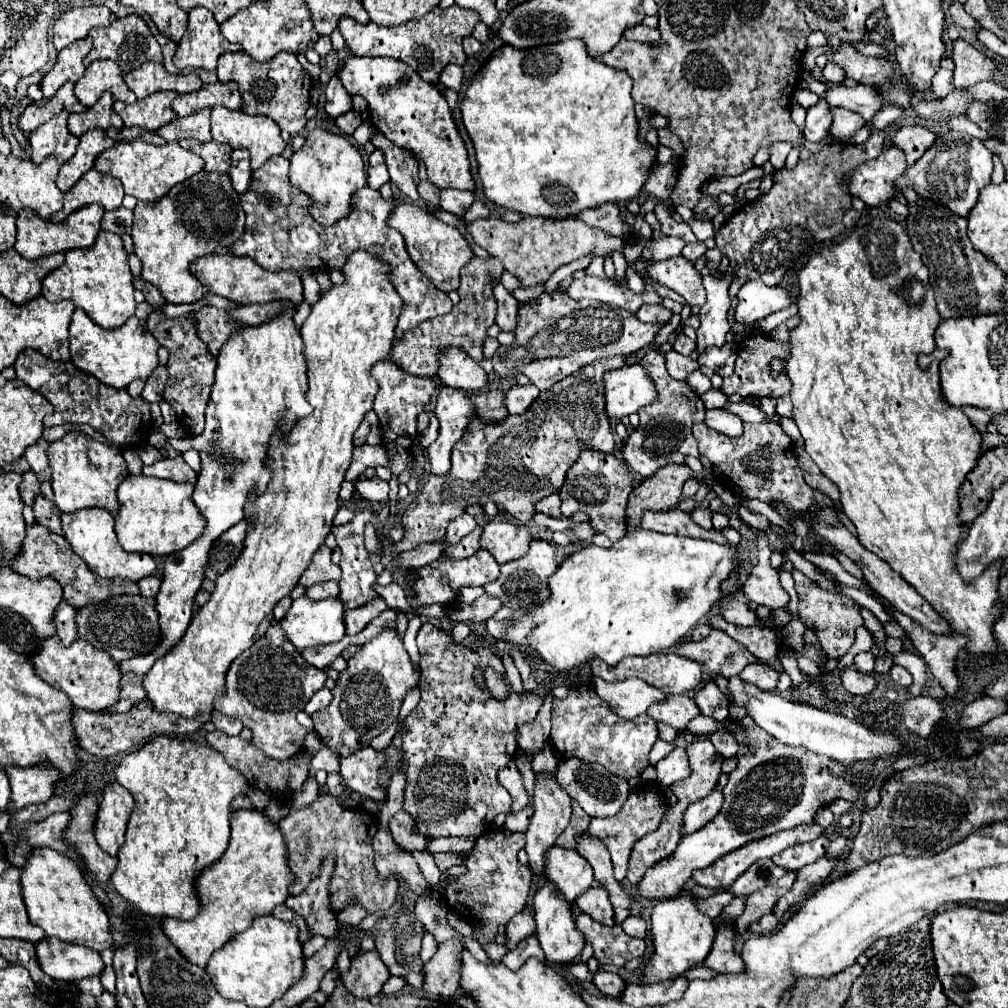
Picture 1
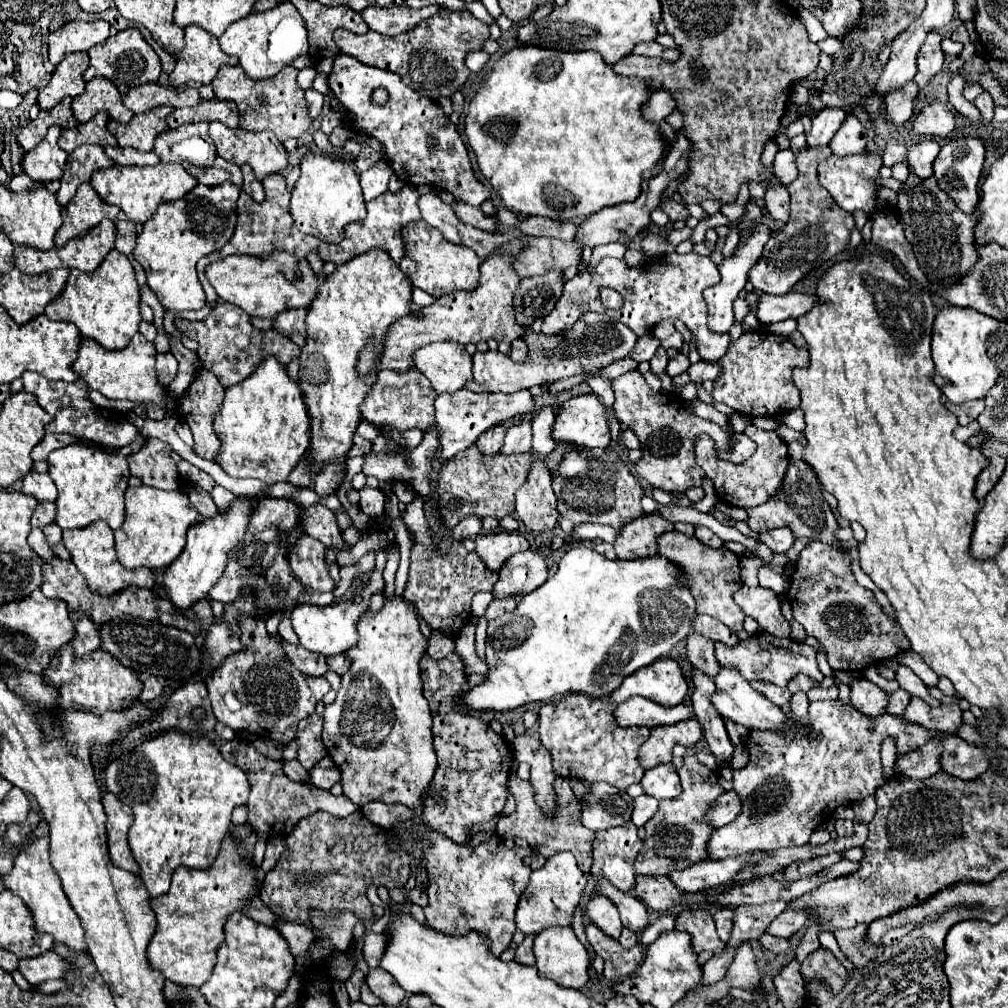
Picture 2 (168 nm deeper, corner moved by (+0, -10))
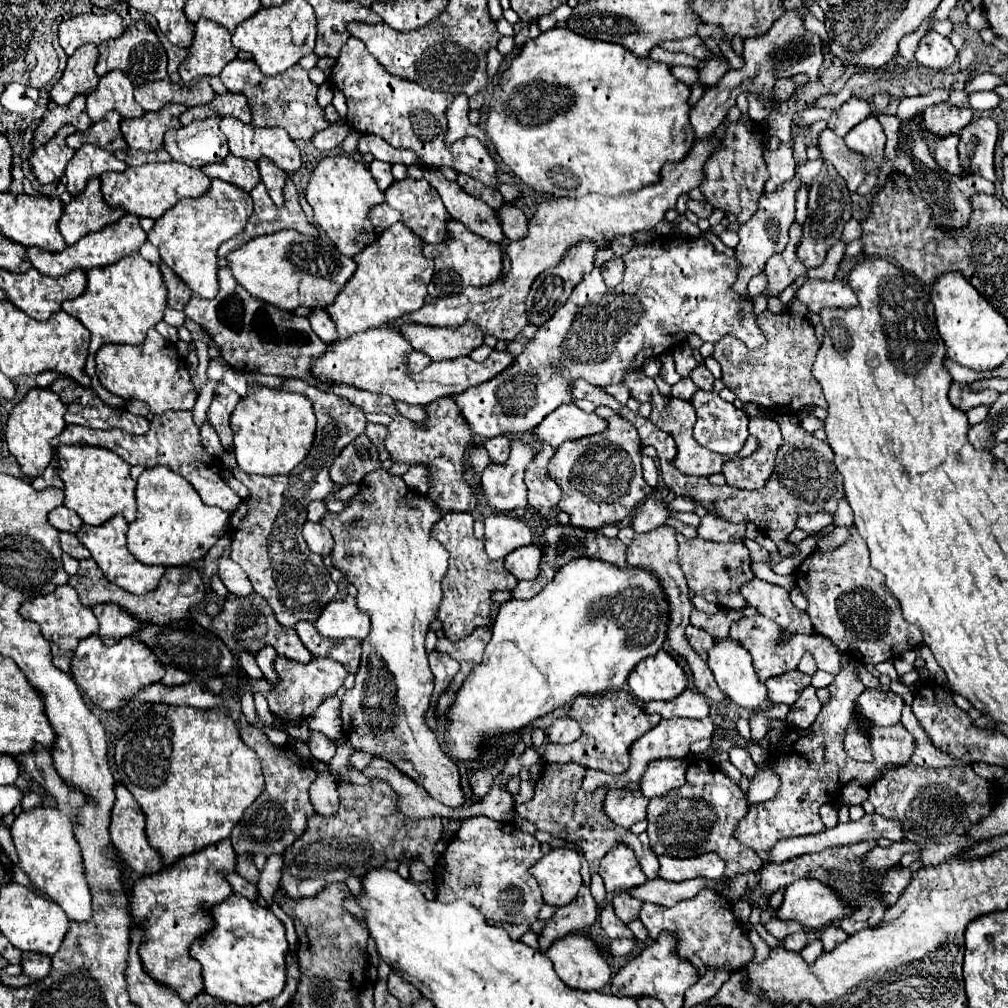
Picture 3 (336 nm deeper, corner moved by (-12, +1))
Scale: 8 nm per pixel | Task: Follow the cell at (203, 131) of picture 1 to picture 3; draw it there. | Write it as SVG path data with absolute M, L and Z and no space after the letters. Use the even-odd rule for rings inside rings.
M219 117L195 121L193 125L169 129L163 149L177 161L189 167L219 163L229 155L225 135L219 129Z

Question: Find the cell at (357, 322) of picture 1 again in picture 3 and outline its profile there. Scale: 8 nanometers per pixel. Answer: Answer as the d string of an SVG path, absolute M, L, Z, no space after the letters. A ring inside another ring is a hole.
M403 223L387 227L379 239L355 255L355 259L355 275L337 295L335 303L327 307L327 313L337 325L339 339L351 337L353 333L371 329L375 325L383 325L385 321L393 321L423 307L435 265L431 259L423 257L423 241L409 227Z

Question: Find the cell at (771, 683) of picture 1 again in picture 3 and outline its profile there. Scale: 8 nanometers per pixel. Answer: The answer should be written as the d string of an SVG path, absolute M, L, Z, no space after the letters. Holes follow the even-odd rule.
M795 669L781 677L771 677L769 681L765 681L765 687L771 703L785 703L793 707L793 703L799 699L803 689L809 687L809 683L811 683L811 675Z

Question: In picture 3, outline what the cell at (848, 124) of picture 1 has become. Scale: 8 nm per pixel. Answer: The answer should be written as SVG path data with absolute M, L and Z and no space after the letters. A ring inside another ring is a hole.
M873 115L867 117L867 121L861 121L861 125L855 125L845 135L845 145L863 157L863 167L867 173L875 171L885 159L885 133Z

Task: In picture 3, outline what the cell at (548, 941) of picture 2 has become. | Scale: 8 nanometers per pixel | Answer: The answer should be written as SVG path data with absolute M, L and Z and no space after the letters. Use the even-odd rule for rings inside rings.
M571 933L565 939L553 943L547 951L557 975L571 989L601 991L611 979L611 967L599 953L597 945L581 933Z

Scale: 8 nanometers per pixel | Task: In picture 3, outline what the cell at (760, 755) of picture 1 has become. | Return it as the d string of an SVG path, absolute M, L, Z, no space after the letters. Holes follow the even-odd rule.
M851 661L845 667L841 667L839 675L835 675L833 683L828 687L831 697L829 705L825 705L815 719L815 723L809 729L799 729L791 727L791 733L787 735L787 745L781 743L779 751L771 753L769 763L761 765L761 769L773 769L781 777L781 789L775 799L751 805L749 813L737 827L737 839L757 851L757 855L767 863L771 857L771 849L775 847L777 841L795 837L795 835L811 835L811 833L821 833L825 829L821 817L819 817L819 807L831 801L831 795L839 795L841 787L857 779L863 787L871 785L877 777L879 771L889 765L903 765L911 759L915 741L911 733L903 725L893 725L893 727L873 727L871 729L871 747L875 759L871 763L859 763L853 761L845 749L843 749L843 737L849 721L853 721L853 701L859 697L865 687L859 679L857 663Z

